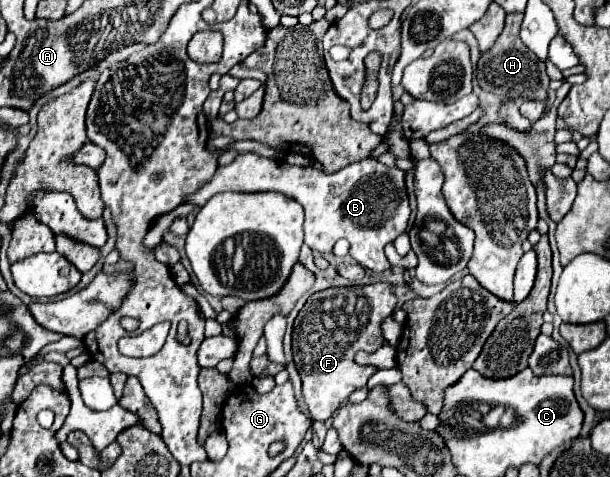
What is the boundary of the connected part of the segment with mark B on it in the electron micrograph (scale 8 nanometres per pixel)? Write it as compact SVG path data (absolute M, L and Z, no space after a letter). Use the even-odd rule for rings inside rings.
M240 154L228 166L218 166L214 178L200 188L188 202L204 206L218 192L268 192L278 190L298 200L306 210L304 244L314 252L328 254L334 244L344 238L350 242L350 256L370 268L372 272L384 272L390 268L384 256L384 246L402 234L410 218L410 202L406 192L406 172L400 168L388 168L378 158L364 158L334 174L324 174L316 168L290 166L284 160L270 160L258 154Z

